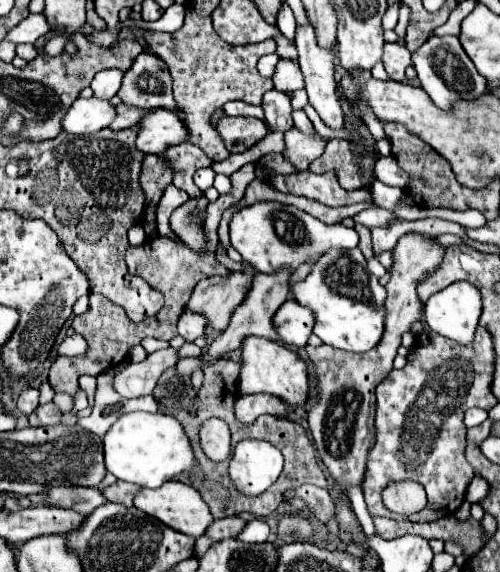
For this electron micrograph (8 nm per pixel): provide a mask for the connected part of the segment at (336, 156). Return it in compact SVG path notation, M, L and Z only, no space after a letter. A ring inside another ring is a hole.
M331 139L325 147L325 153L315 159L307 171L311 173L325 173L327 169L335 169L339 175L339 183L345 189L363 189L375 179L373 171L363 169L359 165L359 155L351 149L349 141Z

